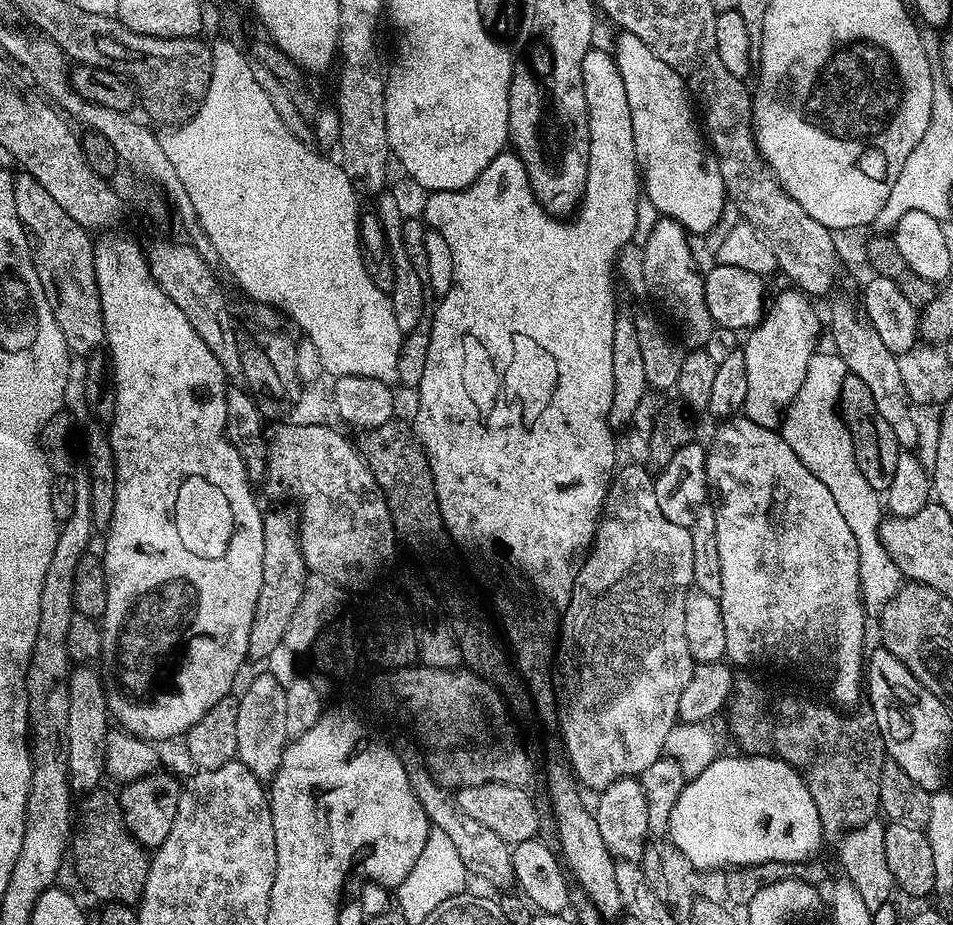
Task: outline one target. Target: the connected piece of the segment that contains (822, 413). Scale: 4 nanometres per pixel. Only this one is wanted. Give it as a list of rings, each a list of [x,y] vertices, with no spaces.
[[[817,350],[810,358],[810,366],[806,366],[806,382],[802,382],[802,390],[794,394],[794,402],[790,402],[784,414],[784,423],[778,431],[790,450],[802,458],[802,466],[806,466],[806,470],[810,470],[810,474],[814,474],[814,478],[818,478],[818,482],[830,490],[854,538],[861,542],[876,542],[880,538],[882,496],[874,490],[874,486],[870,486],[870,482],[866,482],[866,478],[862,478],[854,458],[850,430],[844,425],[844,417],[838,411],[842,382],[848,375],[846,362],[836,351]]]

